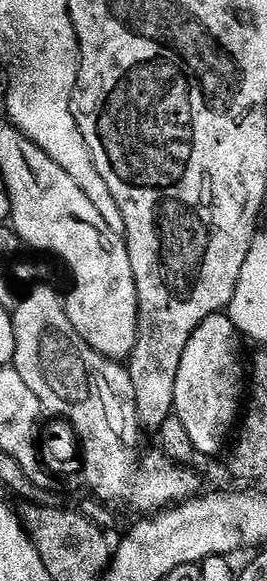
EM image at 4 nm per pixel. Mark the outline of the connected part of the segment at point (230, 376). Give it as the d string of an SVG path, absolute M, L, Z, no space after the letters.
M221 312L202 320L202 324L194 328L194 336L190 336L186 352L182 352L182 364L178 364L178 380L174 384L174 414L178 420L182 420L197 455L218 453L223 448L228 433L230 438L237 425L238 415L242 410L242 399L245 397L244 382L246 386L246 358L244 362L243 345L245 346L245 343L240 331L228 318L227 313Z

